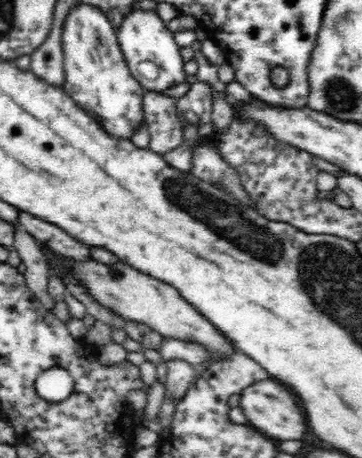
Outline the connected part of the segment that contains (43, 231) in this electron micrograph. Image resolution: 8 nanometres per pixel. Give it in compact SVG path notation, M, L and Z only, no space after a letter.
M22 210L18 211L17 220L24 230L33 235L37 243L46 245L56 255L74 257L76 260L92 258L89 247L71 237L62 228Z

